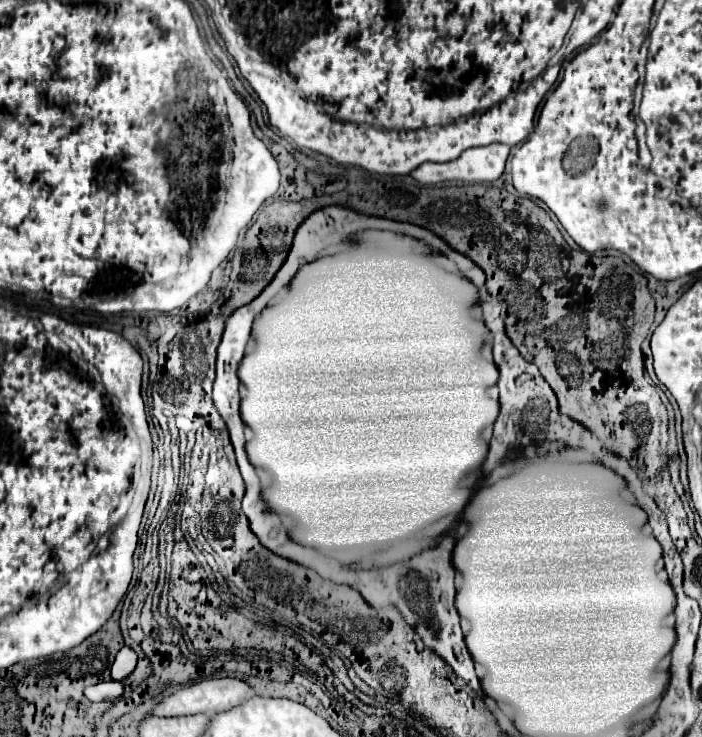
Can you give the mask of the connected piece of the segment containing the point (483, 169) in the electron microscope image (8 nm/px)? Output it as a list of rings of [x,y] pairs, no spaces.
[[[491,144],[483,148],[469,148],[457,160],[435,164],[425,162],[411,172],[411,176],[421,184],[437,184],[437,182],[495,182],[503,170],[505,160],[509,156],[509,146],[505,144]]]

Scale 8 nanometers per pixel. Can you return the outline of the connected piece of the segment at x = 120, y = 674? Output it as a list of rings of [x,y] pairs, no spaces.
[[[123,646],[119,650],[119,654],[115,656],[113,666],[111,666],[111,678],[113,680],[123,680],[125,676],[129,676],[133,672],[135,664],[137,664],[137,654],[129,646]]]

